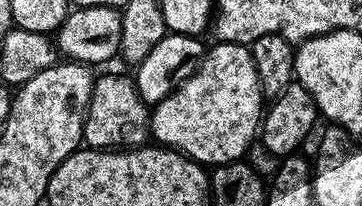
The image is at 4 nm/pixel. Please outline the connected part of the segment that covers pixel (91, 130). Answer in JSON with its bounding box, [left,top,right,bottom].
[82,73,150,151]

